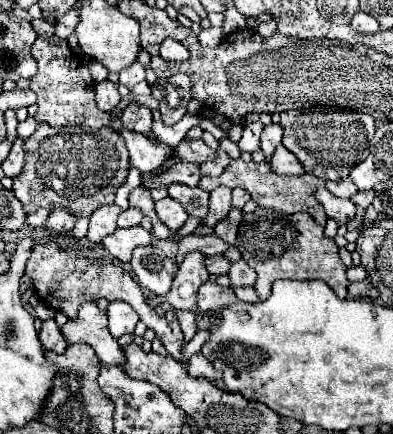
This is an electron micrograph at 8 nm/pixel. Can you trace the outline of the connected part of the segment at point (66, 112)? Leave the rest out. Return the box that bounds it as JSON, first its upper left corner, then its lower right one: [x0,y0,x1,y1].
[29,38,113,130]

